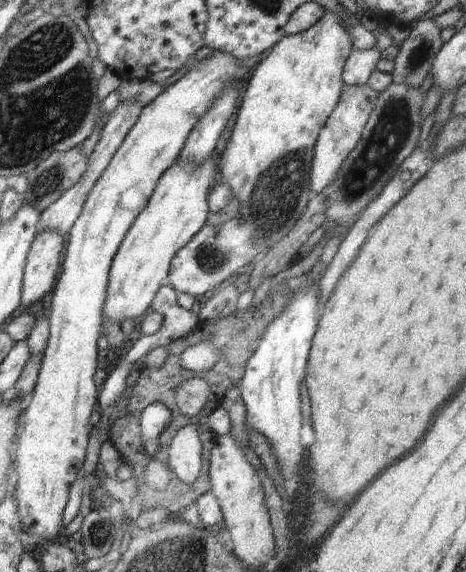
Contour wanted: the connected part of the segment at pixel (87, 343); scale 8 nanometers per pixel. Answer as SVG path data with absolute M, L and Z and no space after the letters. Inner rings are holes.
M213 50L204 60L195 61L191 70L185 73L181 79L144 105L135 125L129 130L107 169L103 171L95 187L89 192L82 212L69 232L69 241L67 241L67 249L65 249L67 254L62 265L63 270L57 279L57 285L53 286L51 292L53 298L51 299L51 315L48 318L50 336L42 355L42 364L37 383L32 391L31 403L23 413L25 429L19 439L17 509L19 519L25 527L26 546L36 556L38 555L37 549L47 545L43 543L44 540L50 540L49 544L51 544L64 539L65 527L62 526L62 513L67 505L67 500L69 500L69 487L73 485L77 472L83 465L89 434L93 429L93 426L89 424L91 423L89 419L98 403L97 387L93 381L93 375L104 355L97 349L97 339L102 335L102 311L111 262L131 224L147 205L159 178L176 163L195 124L206 114L208 108L223 93L226 86L229 86L236 77L247 77L245 68L240 66L240 63L241 61L228 53Z

